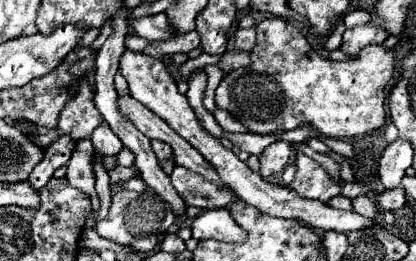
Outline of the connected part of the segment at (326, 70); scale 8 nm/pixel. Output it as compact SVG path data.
M269 17L257 25L257 41L253 53L253 65L247 69L231 71L223 77L221 85L215 91L215 103L221 109L227 109L253 133L281 133L295 129L303 123L313 125L325 137L355 137L377 131L385 125L385 87L389 85L395 73L395 51L385 49L383 45L369 45L363 49L357 61L329 61L317 55L303 31L285 19Z

